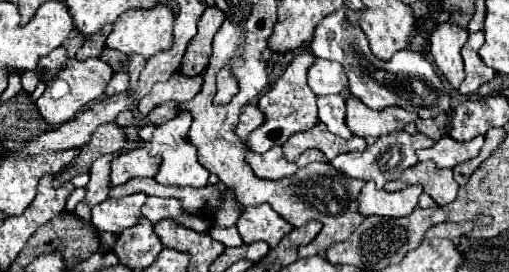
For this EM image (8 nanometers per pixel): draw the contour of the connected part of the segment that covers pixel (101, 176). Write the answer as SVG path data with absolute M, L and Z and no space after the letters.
M108 154L98 158L90 168L90 182L86 186L86 198L76 206L74 214L82 220L90 220L90 210L100 204L108 196L108 184L110 184L110 162L118 154Z

